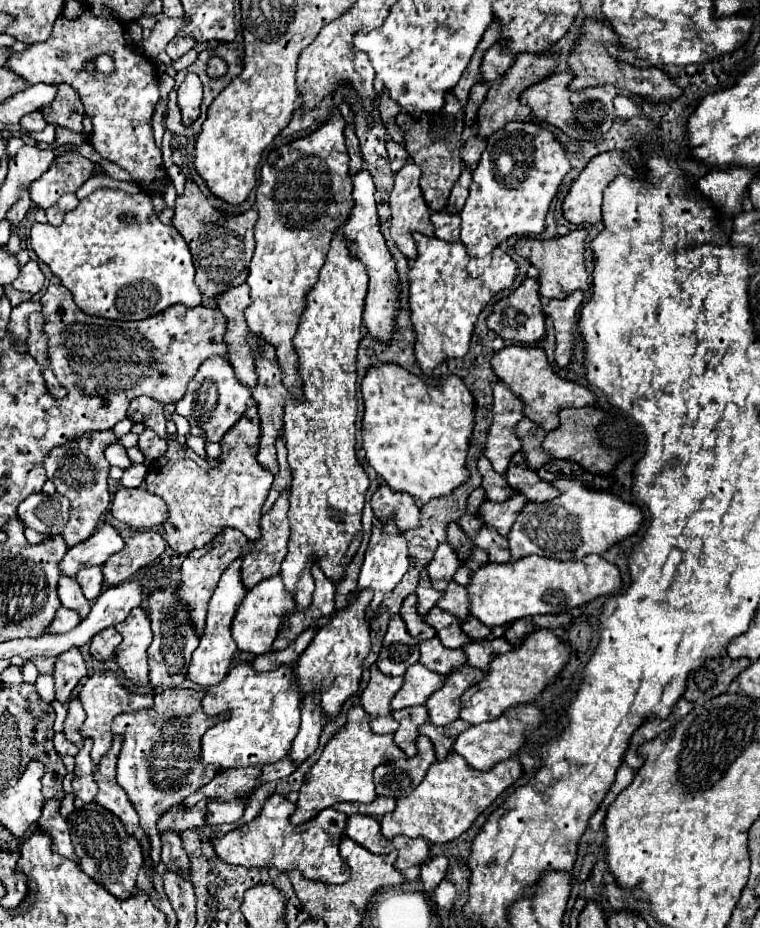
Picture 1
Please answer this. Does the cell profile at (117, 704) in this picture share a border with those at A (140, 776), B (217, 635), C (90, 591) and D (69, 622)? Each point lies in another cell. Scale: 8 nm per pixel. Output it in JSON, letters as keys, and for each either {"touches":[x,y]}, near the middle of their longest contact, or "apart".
{"A":{"touches":[129,711]},"B":"apart","C":"apart","D":"apart"}

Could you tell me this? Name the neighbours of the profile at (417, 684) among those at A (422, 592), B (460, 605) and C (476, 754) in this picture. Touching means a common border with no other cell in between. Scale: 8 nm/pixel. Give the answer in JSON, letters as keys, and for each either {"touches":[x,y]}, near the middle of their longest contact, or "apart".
{"A":"apart","B":"apart","C":"apart"}

